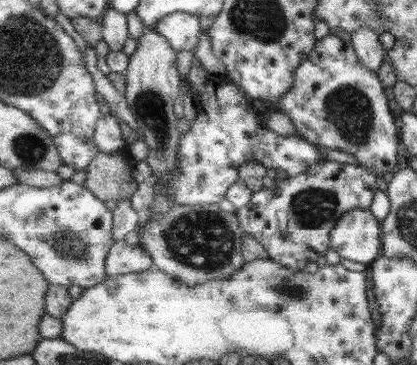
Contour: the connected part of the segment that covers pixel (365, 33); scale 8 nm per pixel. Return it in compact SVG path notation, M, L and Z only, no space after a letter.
M360 26L350 36L350 45L353 47L357 60L371 72L376 72L384 59L384 50L381 49L378 35L368 26Z

